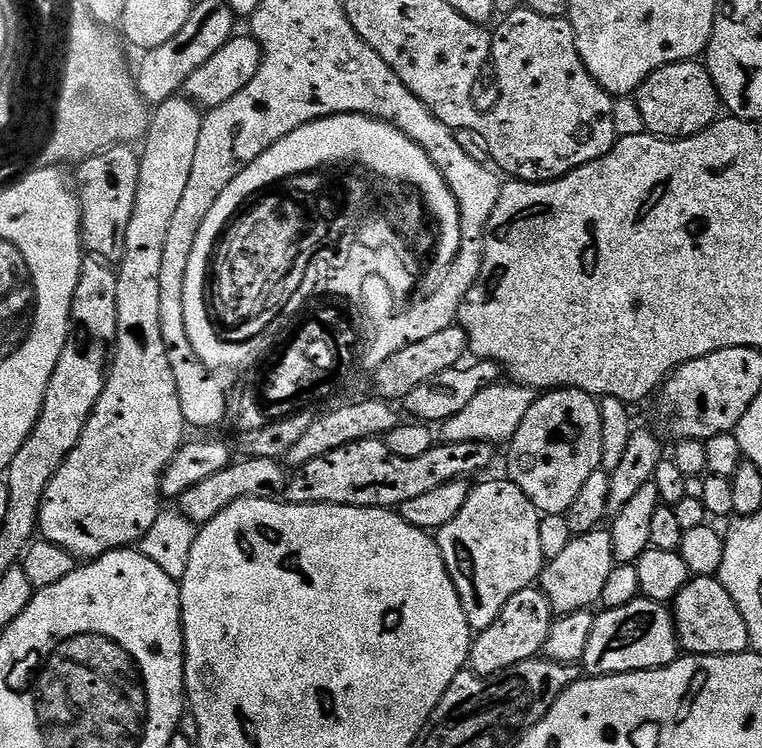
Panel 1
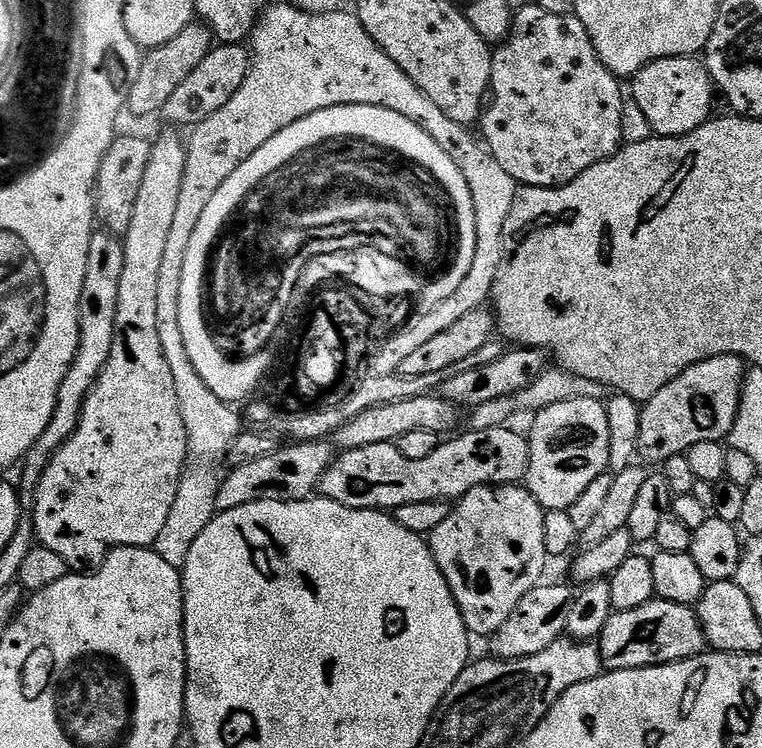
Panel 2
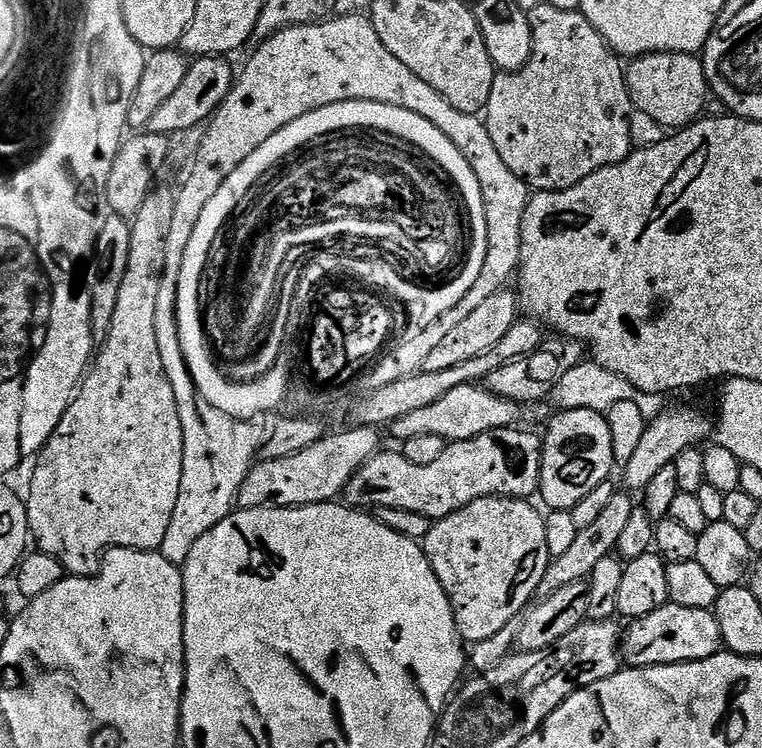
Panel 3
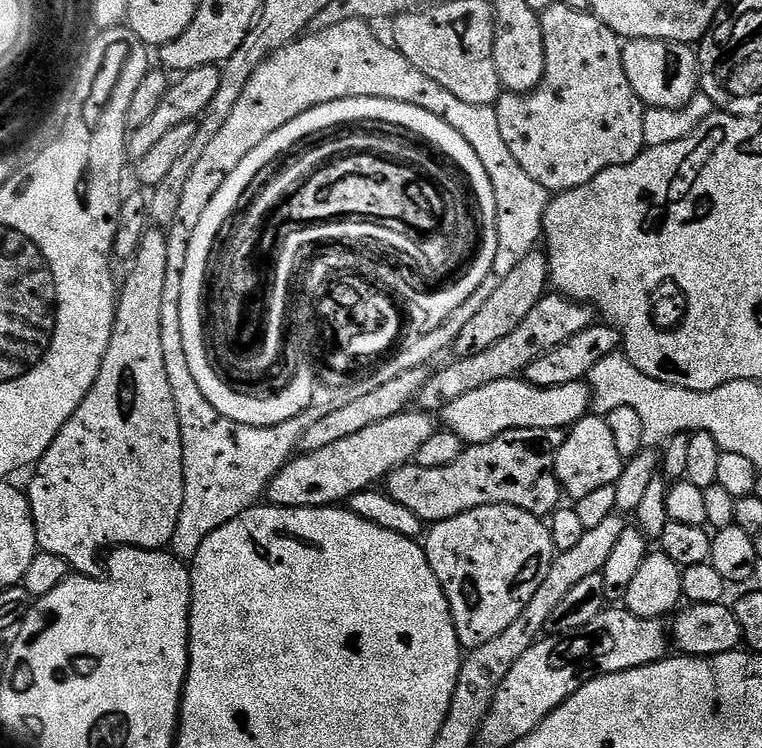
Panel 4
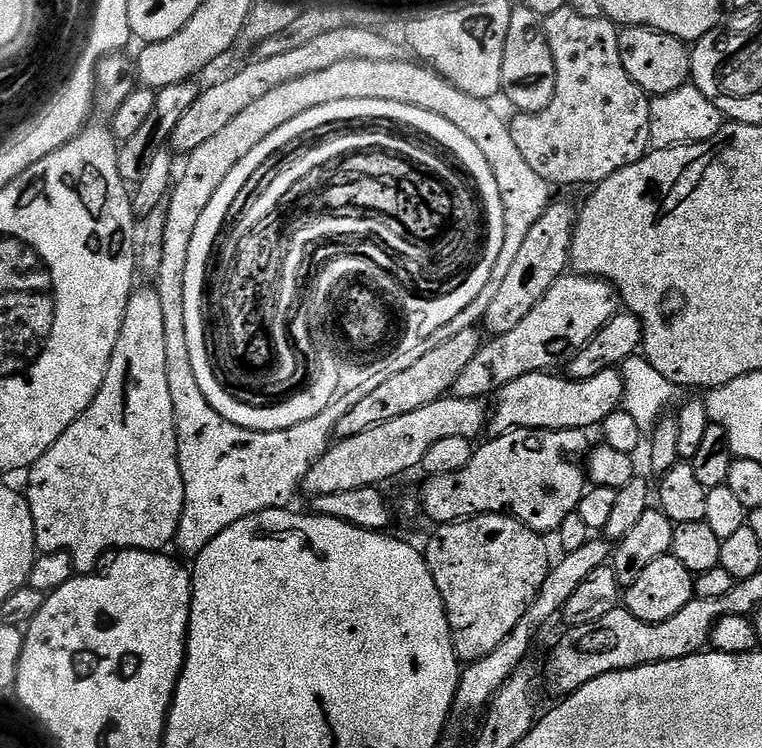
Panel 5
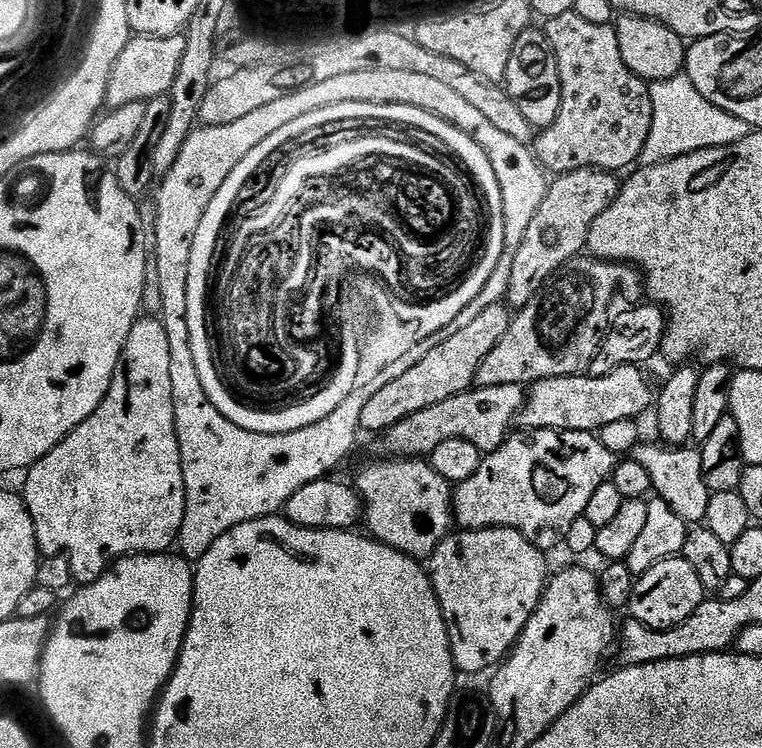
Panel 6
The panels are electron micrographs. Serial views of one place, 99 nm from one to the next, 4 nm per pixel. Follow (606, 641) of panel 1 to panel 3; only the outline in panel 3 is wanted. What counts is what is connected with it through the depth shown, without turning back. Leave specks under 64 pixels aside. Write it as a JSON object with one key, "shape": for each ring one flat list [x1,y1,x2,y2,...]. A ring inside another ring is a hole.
{"shape":[[669,602,627,626,622,632,622,660,629,668,698,662,716,656,724,648,722,626,718,626,715,611,706,608,694,610,694,606]]}

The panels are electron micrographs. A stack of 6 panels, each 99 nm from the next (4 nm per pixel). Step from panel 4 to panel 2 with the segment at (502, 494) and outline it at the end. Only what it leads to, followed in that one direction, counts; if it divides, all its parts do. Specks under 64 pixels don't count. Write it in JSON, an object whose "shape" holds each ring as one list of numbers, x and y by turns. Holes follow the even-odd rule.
{"shape":[[501,426,477,432,465,430,461,436,453,435,453,440,440,442,432,454,423,459,406,458,399,452,395,443,362,446,349,452,340,452,332,465,322,474,319,495,325,500,333,500,347,508,374,508,377,510,395,510,398,506,411,504,439,504,460,500,470,490,481,488,484,484,519,485,528,475,530,450,528,437,522,431,515,432,512,426]]}

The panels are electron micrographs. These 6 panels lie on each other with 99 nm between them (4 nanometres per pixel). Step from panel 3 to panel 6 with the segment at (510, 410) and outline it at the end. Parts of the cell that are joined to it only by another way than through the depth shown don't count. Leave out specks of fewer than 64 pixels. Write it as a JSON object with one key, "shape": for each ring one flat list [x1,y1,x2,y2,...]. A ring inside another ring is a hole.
{"shape":[[627,364,602,378,594,378,587,374,578,376,563,376,562,378,546,378,527,389,524,409,518,417,521,429,553,428,559,432,590,432,599,433,602,426,609,422,636,420,644,411,651,409,654,404,654,392,648,389,648,380,643,376,639,367]]}

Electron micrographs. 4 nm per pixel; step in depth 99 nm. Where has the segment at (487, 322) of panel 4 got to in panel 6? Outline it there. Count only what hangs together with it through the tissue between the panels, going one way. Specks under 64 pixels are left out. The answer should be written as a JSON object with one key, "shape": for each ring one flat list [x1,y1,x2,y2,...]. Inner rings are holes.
{"shape":[[601,168,565,172,557,175,549,183,546,199,542,201,538,214,534,214,534,222,530,222,526,229,526,238,522,238,518,254,514,254,514,267,506,297,507,303,513,309,525,308,530,298,534,298,538,290,542,290,544,283,563,264,575,260,587,249,590,226,594,226,602,210,606,210,615,202,620,194,620,186,621,181,617,173,607,172]]}

